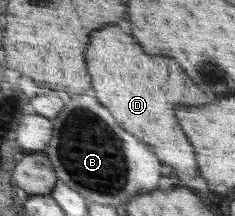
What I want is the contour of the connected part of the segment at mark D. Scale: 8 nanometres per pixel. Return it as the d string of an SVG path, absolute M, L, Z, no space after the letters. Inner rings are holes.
M131 24L109 25L101 33L93 33L93 45L89 45L89 73L93 73L95 97L101 97L101 105L109 105L117 113L117 121L129 129L135 137L153 147L161 161L181 173L195 175L195 153L179 123L173 109L177 105L203 105L207 95L185 75L185 71L169 57L145 55L141 45L131 37ZM143 65L143 67L133 67Z

